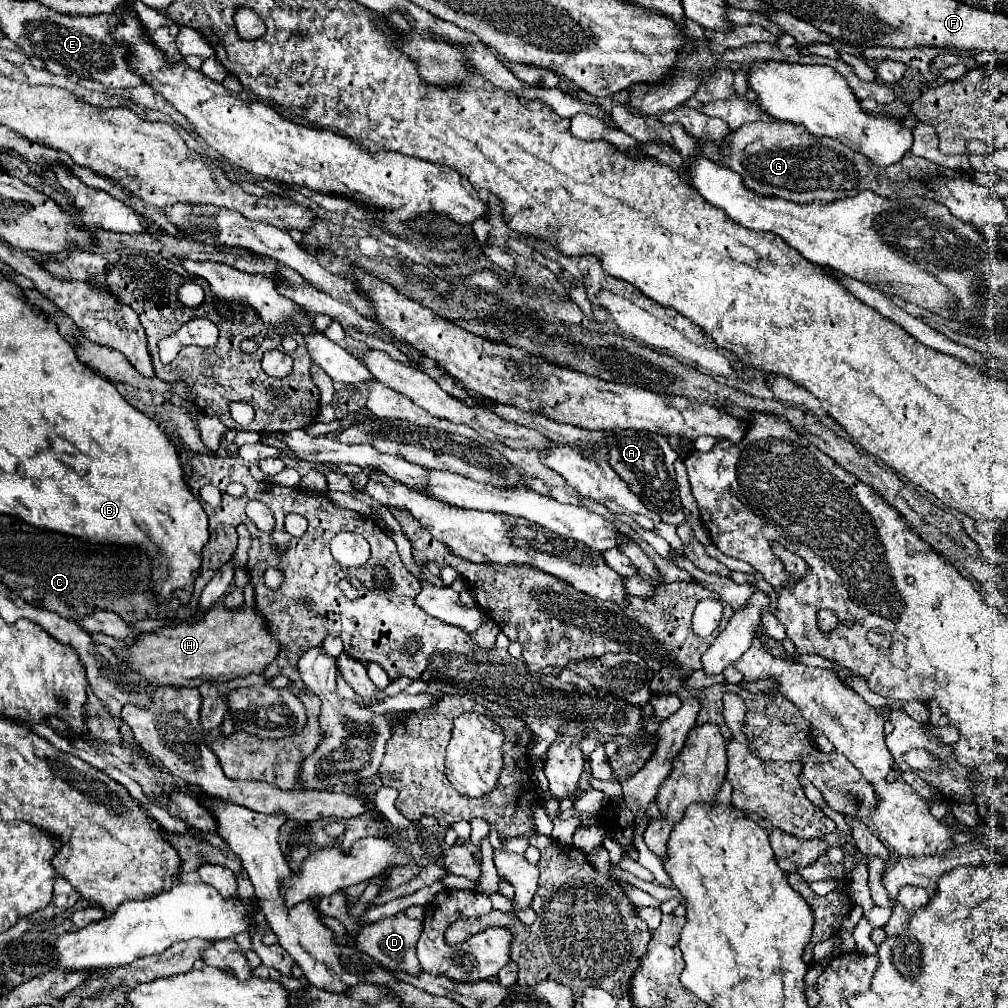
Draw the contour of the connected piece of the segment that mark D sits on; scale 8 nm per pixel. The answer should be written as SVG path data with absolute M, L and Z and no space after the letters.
M397 913L395 917L387 917L387 919L381 919L377 923L371 923L371 925L363 925L359 937L353 941L349 939L347 943L373 955L373 959L377 959L379 963L383 963L387 969L393 969L393 971L405 971L409 975L419 975L421 973L421 967L419 967L419 961L415 957L415 943L421 935L421 927L423 923L419 919L409 919L405 913Z

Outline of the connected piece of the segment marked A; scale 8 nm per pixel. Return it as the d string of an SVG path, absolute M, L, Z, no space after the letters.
M465 389L467 395L471 399L475 399L481 407L493 411L495 415L507 419L507 421L517 421L525 427L533 427L537 429L539 433L547 435L549 439L555 439L559 443L567 443L575 449L581 451L581 455L585 457L591 457L593 453L597 453L599 449L607 449L609 453L609 465L615 469L615 473L625 481L629 483L629 489L639 495L639 499L643 499L643 503L647 507L651 507L651 511L655 511L663 523L669 523L669 525L679 525L683 523L685 515L683 515L683 507L681 507L681 501L679 501L679 491L677 491L677 481L675 481L675 469L673 469L673 463L679 459L677 451L667 443L667 437L663 435L653 435L653 433L647 433L647 431L587 431L587 429L581 429L581 427L575 427L575 425L567 425L567 423L557 423L553 419L547 419L545 415L539 415L539 413L533 413L533 411L523 411L519 407L513 407L513 405L503 405L503 403L497 403L497 401L491 401L489 397L485 395L479 395L471 389Z

